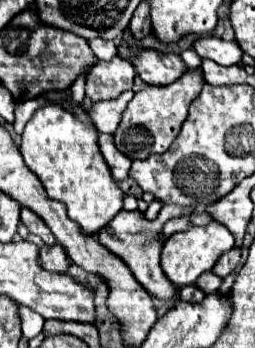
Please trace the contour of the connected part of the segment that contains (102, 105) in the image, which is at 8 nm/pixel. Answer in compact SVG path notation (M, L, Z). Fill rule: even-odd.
M132 91L122 93L118 99L110 99L110 101L100 101L100 103L90 103L86 109L88 117L92 119L92 123L96 125L96 129L100 133L108 133L114 135L114 129L118 129L120 117L128 105L128 101L132 99Z

